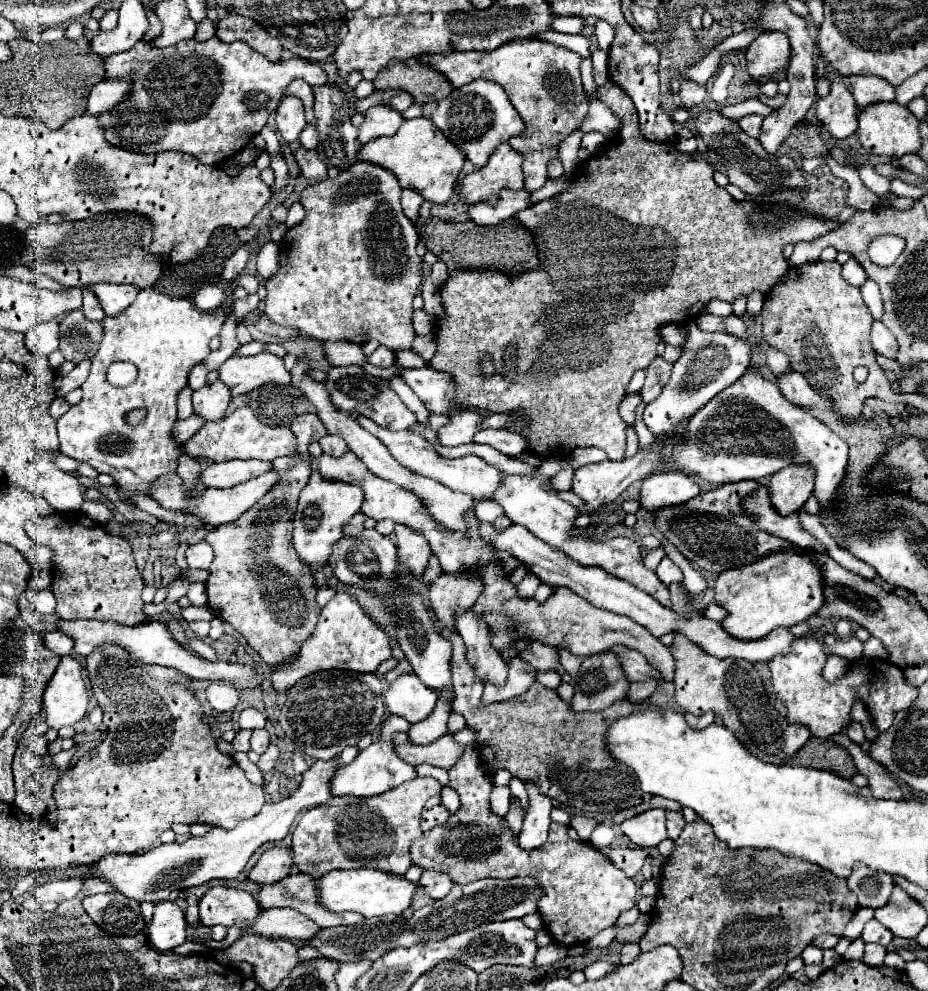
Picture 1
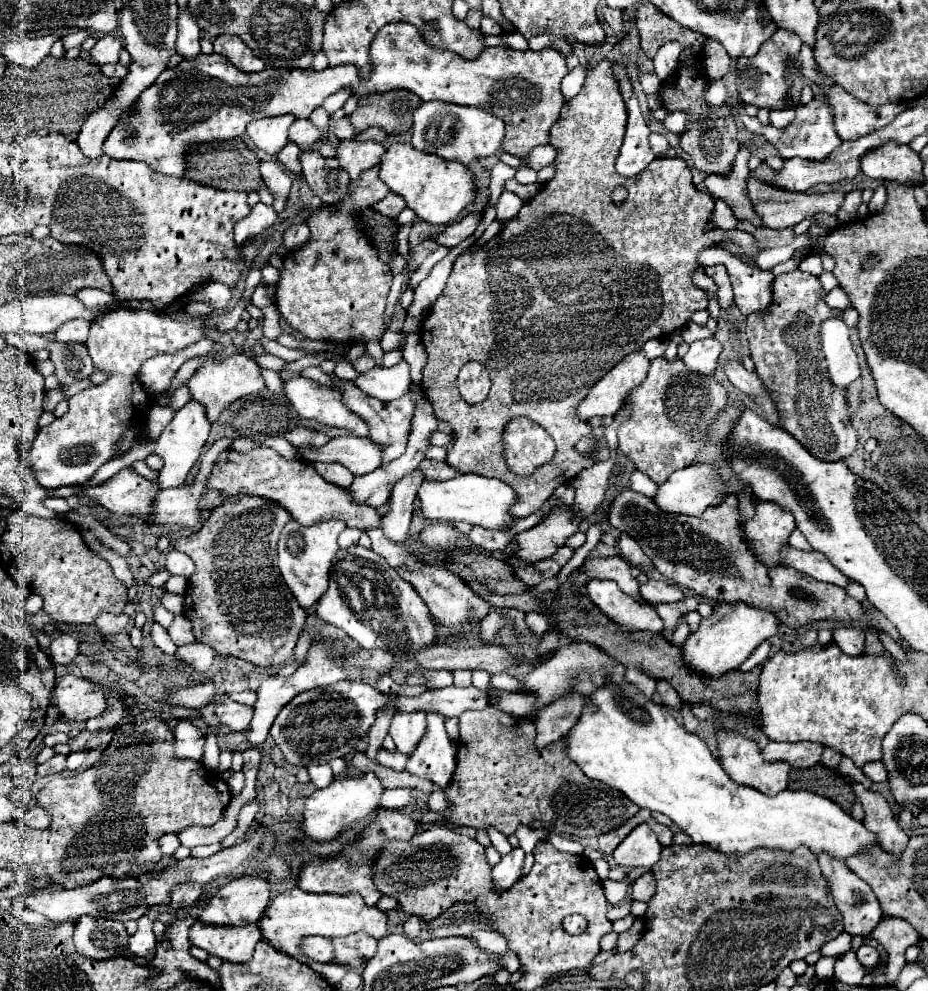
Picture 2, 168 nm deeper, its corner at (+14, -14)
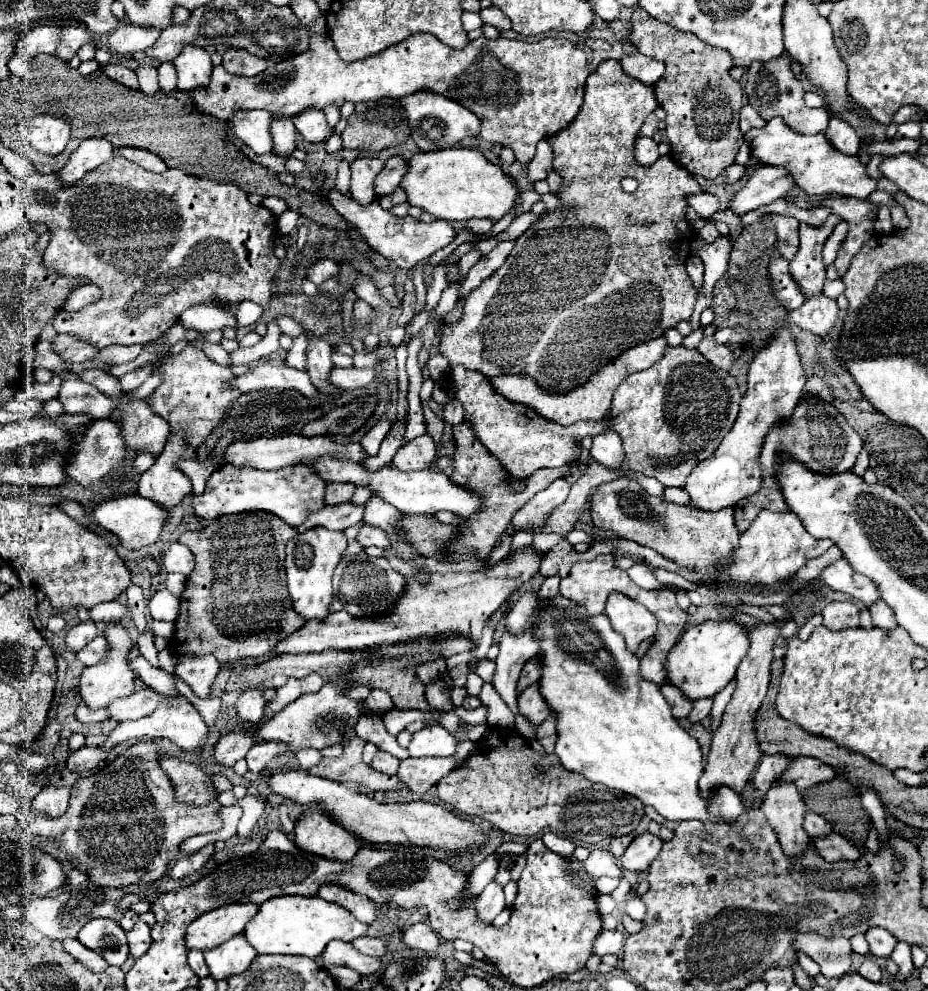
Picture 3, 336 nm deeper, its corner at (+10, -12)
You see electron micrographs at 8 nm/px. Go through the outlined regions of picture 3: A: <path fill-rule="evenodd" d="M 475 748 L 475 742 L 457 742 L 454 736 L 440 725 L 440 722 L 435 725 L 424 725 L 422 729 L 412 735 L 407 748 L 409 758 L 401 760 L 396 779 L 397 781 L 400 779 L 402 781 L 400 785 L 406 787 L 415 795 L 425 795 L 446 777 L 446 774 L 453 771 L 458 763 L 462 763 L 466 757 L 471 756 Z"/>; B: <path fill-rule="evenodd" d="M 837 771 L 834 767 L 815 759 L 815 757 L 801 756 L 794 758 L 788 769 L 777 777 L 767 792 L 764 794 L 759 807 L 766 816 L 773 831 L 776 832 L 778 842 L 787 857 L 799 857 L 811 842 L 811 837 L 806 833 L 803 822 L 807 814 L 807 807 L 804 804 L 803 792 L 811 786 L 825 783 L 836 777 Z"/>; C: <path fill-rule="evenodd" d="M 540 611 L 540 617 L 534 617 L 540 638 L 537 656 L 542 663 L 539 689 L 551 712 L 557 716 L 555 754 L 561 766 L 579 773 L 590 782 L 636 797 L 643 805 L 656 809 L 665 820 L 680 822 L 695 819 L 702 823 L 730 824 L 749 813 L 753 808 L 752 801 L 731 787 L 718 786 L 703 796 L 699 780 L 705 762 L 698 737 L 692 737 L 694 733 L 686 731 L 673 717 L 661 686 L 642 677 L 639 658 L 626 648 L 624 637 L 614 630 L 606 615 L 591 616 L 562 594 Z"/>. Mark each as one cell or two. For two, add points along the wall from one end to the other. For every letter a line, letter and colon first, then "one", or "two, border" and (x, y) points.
A: two, border (456, 741), (451, 755), (409, 758)
B: two, border (777, 780), (790, 780), (802, 794)
C: one

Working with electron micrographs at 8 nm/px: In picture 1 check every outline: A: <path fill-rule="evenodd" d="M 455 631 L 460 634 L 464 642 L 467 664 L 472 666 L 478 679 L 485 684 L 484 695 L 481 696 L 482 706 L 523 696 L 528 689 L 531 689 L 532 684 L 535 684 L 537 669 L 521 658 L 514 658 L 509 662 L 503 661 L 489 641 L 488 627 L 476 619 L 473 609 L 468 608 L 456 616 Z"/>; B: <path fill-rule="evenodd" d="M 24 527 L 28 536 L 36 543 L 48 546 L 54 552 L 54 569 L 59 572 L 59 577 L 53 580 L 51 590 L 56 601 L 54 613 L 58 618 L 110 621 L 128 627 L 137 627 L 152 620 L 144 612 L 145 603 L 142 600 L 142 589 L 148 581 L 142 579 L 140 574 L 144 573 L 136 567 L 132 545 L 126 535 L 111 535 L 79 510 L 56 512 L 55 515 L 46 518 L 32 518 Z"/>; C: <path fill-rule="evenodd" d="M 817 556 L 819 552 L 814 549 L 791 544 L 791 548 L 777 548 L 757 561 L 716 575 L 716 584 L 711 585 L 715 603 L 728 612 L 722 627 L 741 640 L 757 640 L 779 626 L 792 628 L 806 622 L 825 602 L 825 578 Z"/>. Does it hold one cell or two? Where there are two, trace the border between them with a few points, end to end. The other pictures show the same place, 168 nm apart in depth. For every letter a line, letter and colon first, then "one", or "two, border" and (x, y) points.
A: two, border (507, 662), (505, 683), (501, 687), (491, 683), (485, 684)
B: one
C: one

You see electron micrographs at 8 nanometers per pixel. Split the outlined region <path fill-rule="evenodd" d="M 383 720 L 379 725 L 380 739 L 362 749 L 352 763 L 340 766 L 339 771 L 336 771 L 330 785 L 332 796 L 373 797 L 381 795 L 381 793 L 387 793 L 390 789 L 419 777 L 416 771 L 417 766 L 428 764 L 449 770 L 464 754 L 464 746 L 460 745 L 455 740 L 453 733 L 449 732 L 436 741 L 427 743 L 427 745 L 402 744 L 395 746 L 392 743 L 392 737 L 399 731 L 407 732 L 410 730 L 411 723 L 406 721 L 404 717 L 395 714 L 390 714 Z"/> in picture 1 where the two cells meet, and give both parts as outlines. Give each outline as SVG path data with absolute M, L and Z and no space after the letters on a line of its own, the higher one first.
M390 714L386 719L380 723L380 739L376 743L370 743L368 747L362 749L356 759L344 766L340 766L339 771L336 771L334 778L331 782L332 796L354 795L354 797L373 797L387 793L390 789L394 789L412 781L419 777L416 767L413 767L407 761L396 753L395 745L392 743L392 737L395 733L407 732L410 730L411 723L406 721L404 717L399 715Z
M453 733L445 735L427 745L402 744L395 746L396 753L413 767L422 764L449 770L464 754L464 746L455 740Z

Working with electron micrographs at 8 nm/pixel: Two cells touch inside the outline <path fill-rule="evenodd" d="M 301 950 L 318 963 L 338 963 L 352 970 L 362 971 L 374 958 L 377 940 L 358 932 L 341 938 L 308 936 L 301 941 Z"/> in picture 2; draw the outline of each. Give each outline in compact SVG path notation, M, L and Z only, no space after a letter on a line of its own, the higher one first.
M363 932L331 938L331 941L337 954L335 963L352 970L362 971L377 951L377 940Z
M308 936L301 941L301 950L305 952L309 959L318 963L331 964L335 962L334 945L331 938L321 936Z

